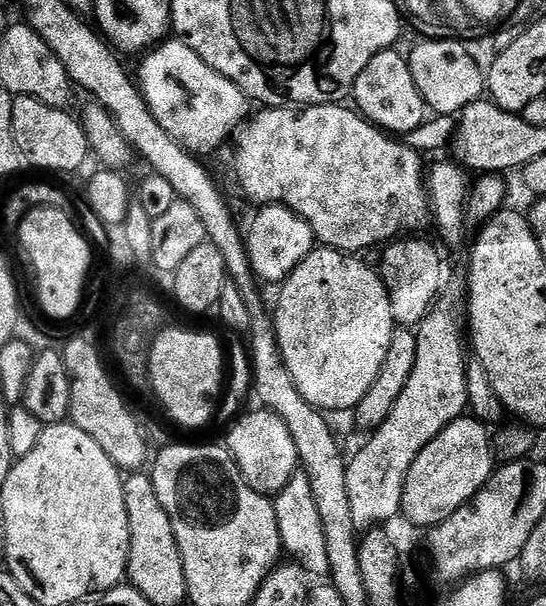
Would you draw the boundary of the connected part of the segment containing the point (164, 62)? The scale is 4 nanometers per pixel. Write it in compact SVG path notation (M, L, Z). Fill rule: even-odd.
M177 37L163 42L149 54L150 72L140 79L140 90L154 119L160 121L163 129L192 155L207 157L213 151L220 150L226 138L230 134L231 138L247 122L251 114L251 100L232 80L216 73L212 65L205 63ZM162 67L166 70L166 83L162 83Z

